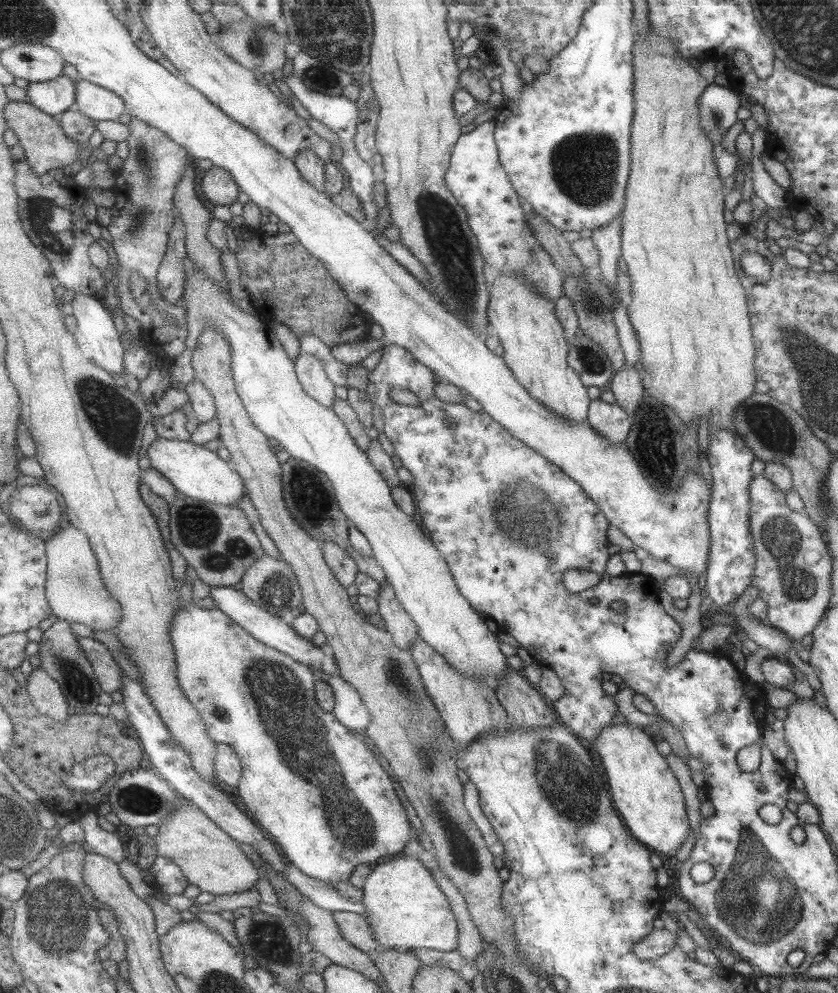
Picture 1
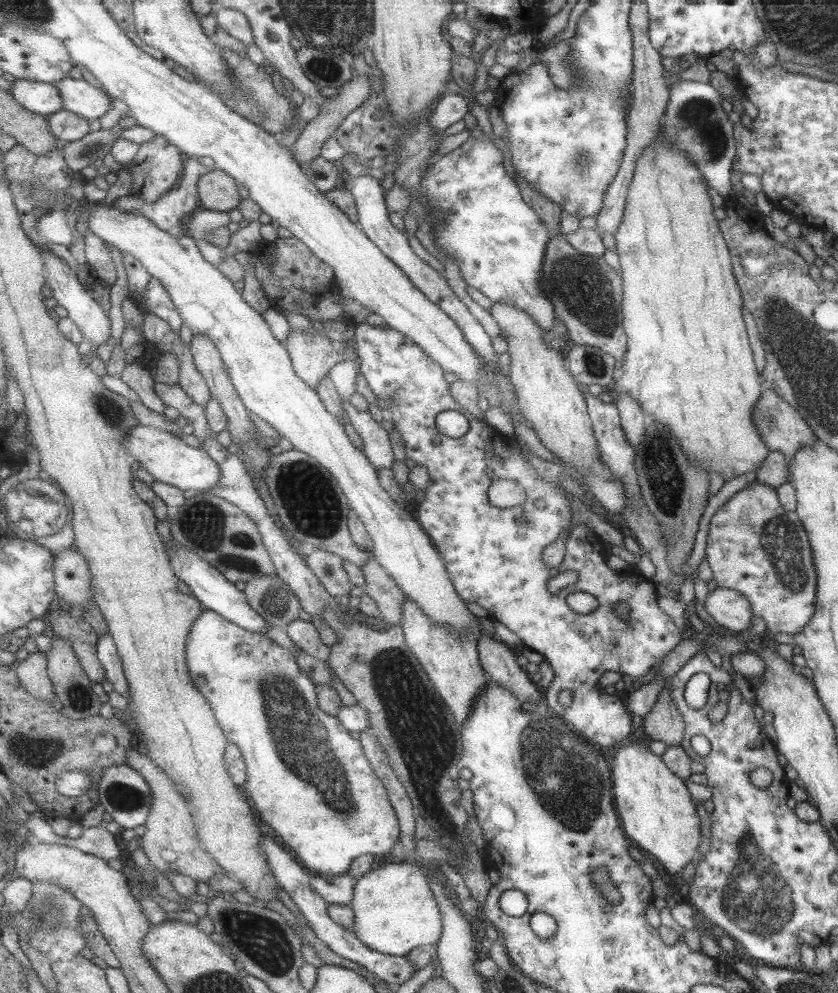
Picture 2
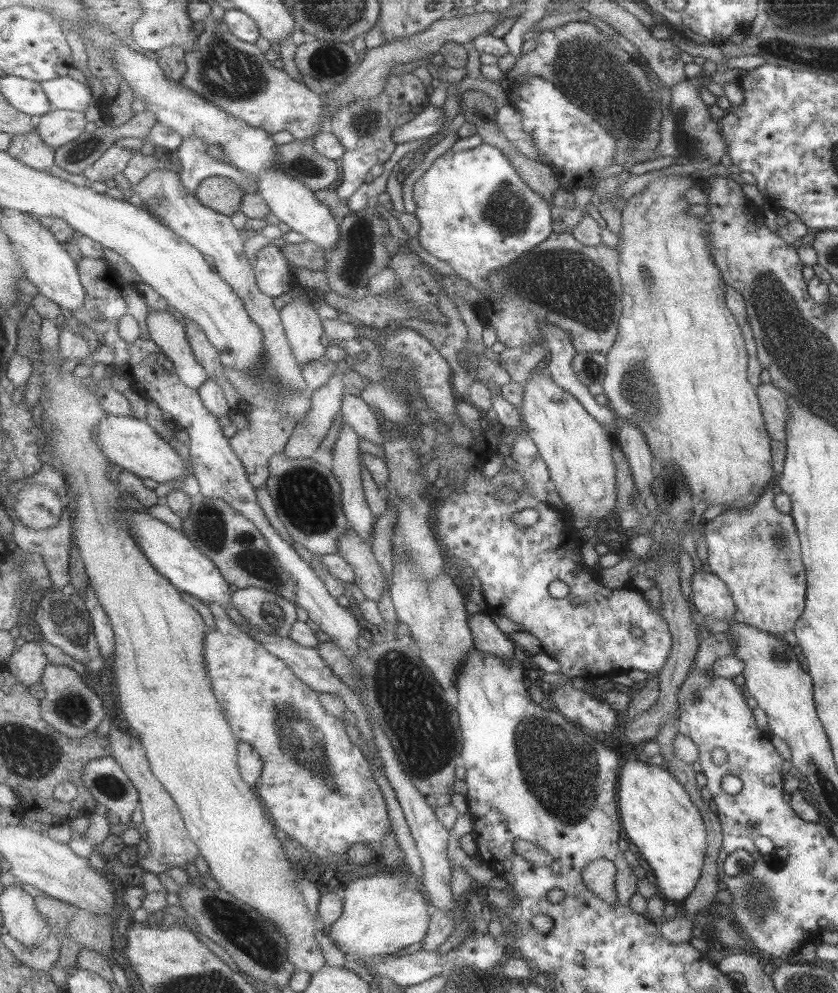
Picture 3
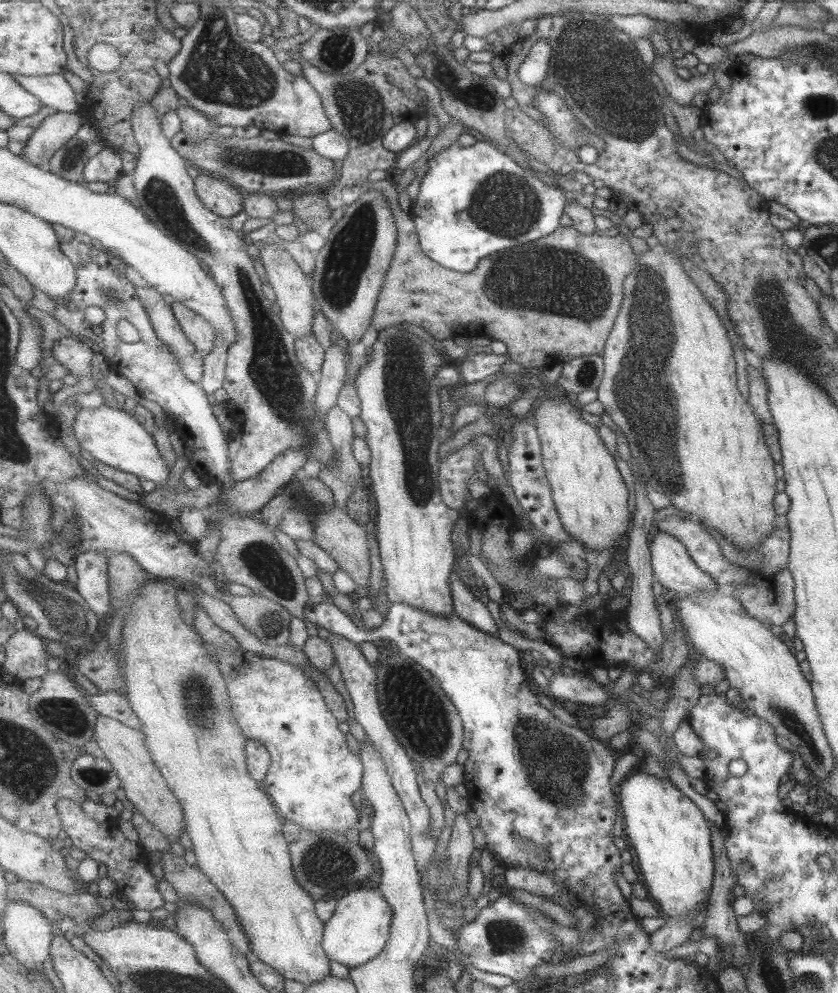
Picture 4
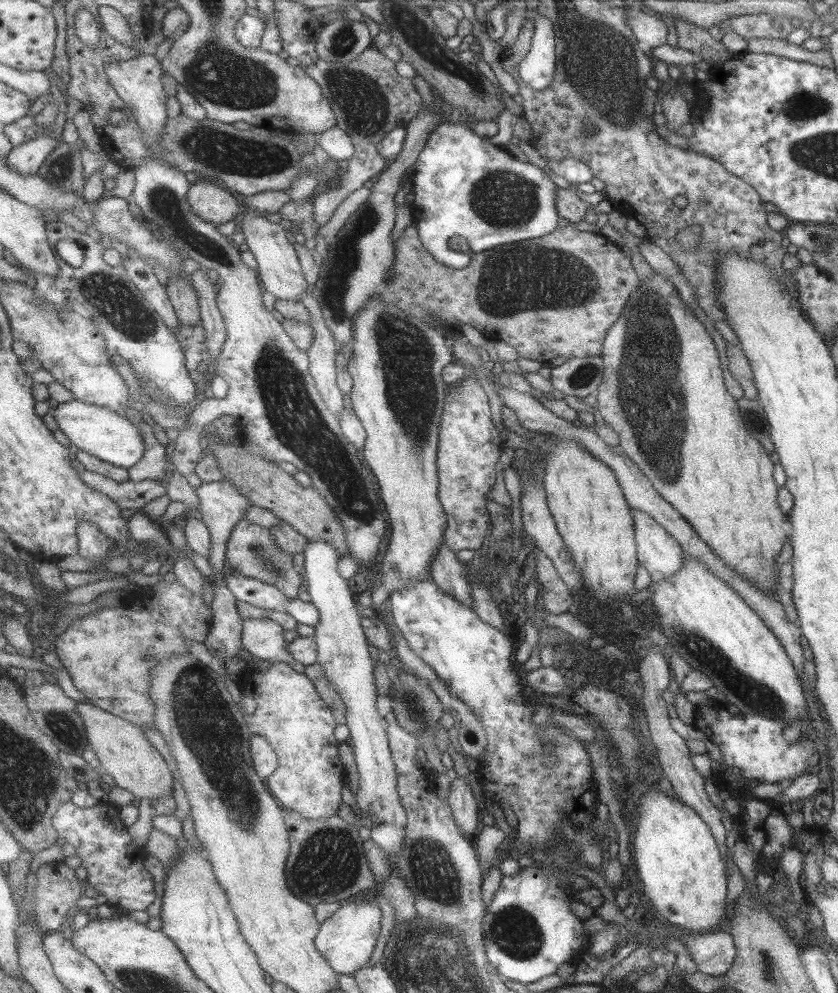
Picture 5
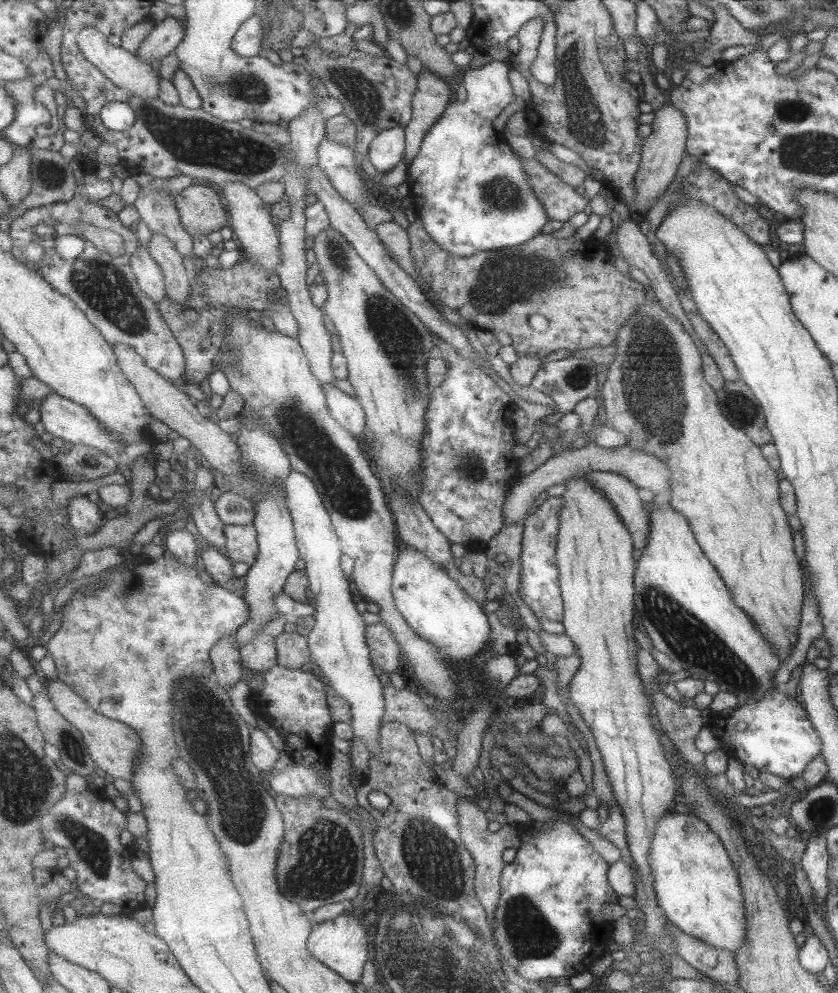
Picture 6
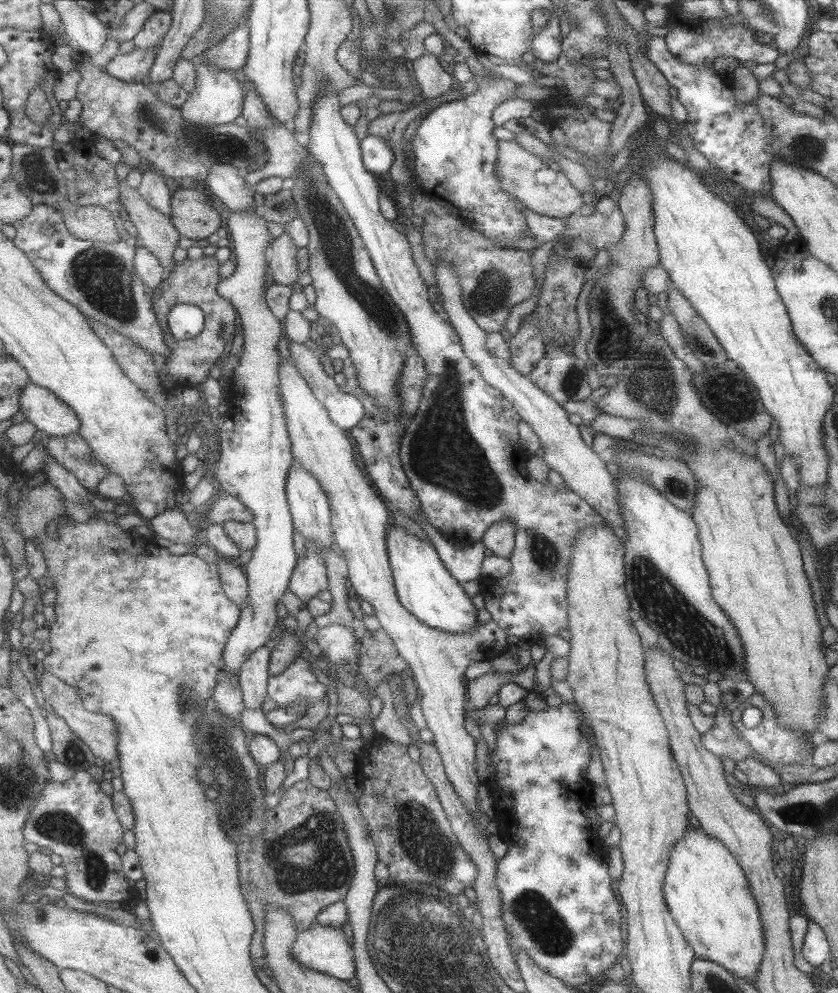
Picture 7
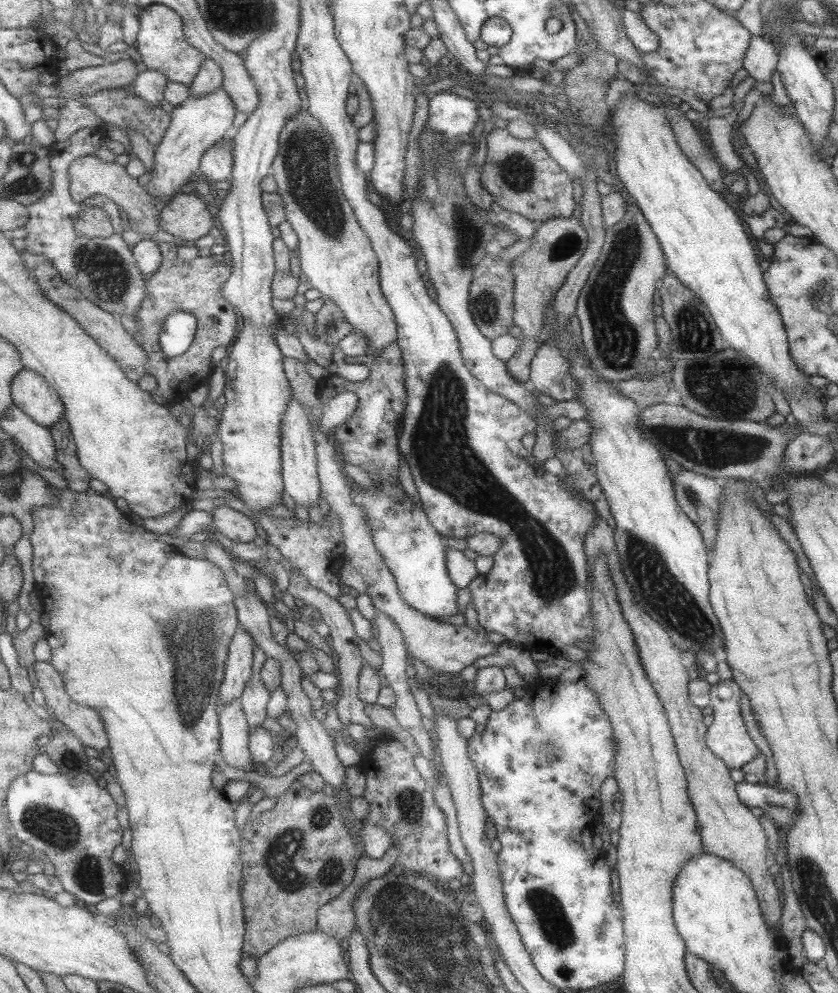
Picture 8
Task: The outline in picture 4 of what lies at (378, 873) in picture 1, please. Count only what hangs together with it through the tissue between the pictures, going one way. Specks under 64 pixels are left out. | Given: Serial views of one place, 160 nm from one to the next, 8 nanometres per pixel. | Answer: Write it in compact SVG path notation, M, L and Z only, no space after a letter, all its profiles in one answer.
M378 887L355 889L340 897L335 914L325 923L323 948L333 962L339 962L349 970L367 964L385 948L393 916L393 908Z

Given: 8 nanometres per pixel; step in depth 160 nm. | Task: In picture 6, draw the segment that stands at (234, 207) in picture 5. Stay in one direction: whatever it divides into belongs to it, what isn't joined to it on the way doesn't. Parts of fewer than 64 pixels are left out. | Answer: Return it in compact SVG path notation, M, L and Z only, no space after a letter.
M195 182L175 196L176 206L178 207L183 227L193 237L208 235L227 226L230 218L228 216L229 212L227 213L227 207L223 206L224 201L224 196L220 196L219 192L215 192L213 188L209 188L204 183Z

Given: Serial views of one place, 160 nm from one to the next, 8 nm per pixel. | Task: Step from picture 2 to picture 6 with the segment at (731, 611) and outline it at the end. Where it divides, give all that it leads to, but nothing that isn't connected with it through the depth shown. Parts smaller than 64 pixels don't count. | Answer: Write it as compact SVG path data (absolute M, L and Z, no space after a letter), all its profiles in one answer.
M592 470L584 474L584 480L610 502L631 537L634 548L641 550L648 533L648 510L637 495L638 488L612 472Z

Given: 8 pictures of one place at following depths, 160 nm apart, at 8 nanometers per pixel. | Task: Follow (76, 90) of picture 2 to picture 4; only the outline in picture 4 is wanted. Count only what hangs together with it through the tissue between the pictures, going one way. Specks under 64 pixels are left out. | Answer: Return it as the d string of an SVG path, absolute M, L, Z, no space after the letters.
M11 74L21 83L23 88L38 96L42 103L52 106L61 112L77 113L84 106L77 105L75 90L65 80L63 74L48 74L43 76L25 76Z

